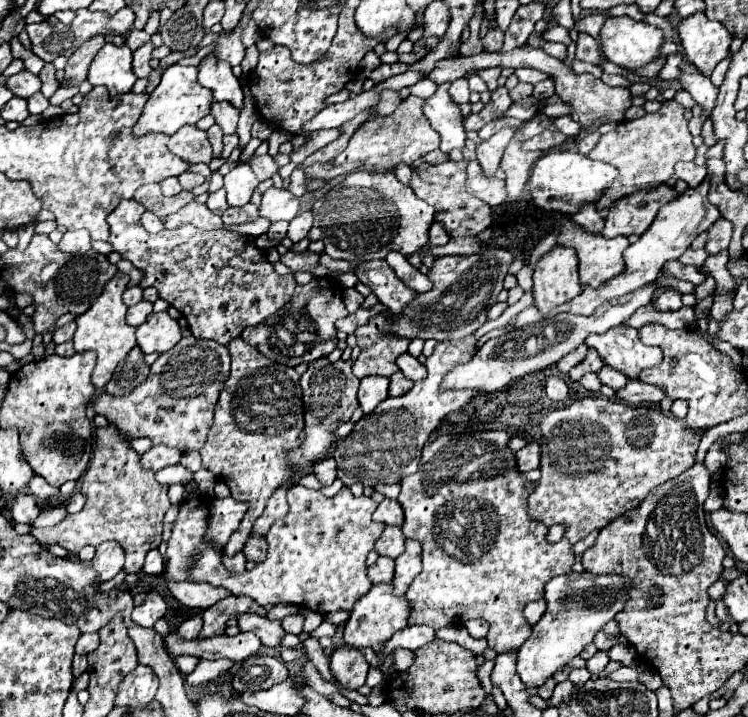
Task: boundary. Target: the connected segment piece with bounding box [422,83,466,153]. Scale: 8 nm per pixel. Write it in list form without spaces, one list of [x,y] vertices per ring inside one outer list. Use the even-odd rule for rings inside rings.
[[[450,83],[438,85],[438,91],[428,97],[422,107],[422,113],[428,117],[430,125],[440,133],[440,149],[444,153],[450,153],[452,149],[462,149],[466,141],[460,107],[452,101],[448,89]]]

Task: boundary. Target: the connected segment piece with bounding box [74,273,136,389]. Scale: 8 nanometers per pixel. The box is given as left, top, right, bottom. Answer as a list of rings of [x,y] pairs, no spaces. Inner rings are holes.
[[[116,273],[104,287],[102,295],[92,303],[92,307],[82,313],[76,323],[78,329],[74,333],[74,349],[76,351],[96,351],[98,353],[98,361],[92,373],[92,383],[96,389],[104,389],[106,383],[112,379],[112,371],[114,367],[126,357],[126,353],[136,345],[136,329],[130,327],[126,323],[126,305],[122,301],[122,293],[128,287],[130,277],[124,273]]]

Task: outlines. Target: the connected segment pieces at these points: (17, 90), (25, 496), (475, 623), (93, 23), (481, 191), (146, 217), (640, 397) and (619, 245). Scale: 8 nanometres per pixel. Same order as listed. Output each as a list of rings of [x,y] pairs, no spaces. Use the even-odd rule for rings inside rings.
[[[20,71],[16,75],[10,75],[4,83],[16,97],[28,99],[30,95],[34,95],[36,91],[40,91],[40,77],[32,75],[30,71]]]
[[[18,493],[12,507],[10,507],[10,513],[12,513],[12,519],[16,523],[28,523],[32,525],[34,519],[38,517],[40,509],[36,505],[36,499],[30,495],[30,493]]]
[[[472,619],[470,623],[466,623],[466,629],[468,629],[468,633],[470,633],[474,639],[482,639],[482,637],[486,637],[490,625],[488,625],[484,619]]]
[[[128,7],[120,9],[116,15],[98,13],[98,11],[90,11],[90,9],[78,9],[74,21],[68,23],[68,25],[50,23],[50,21],[44,19],[42,23],[26,25],[26,31],[28,31],[30,41],[32,41],[32,53],[38,55],[42,61],[54,61],[60,55],[70,57],[82,43],[90,41],[98,33],[118,33],[118,35],[122,35],[122,33],[126,33],[130,29],[130,23],[134,23],[134,13]]]
[[[470,161],[466,169],[466,191],[476,195],[490,207],[502,205],[506,201],[506,183],[496,177],[486,177],[478,161]]]
[[[146,211],[146,213],[142,215],[142,225],[144,225],[144,229],[150,231],[150,233],[158,233],[158,231],[164,229],[162,221],[160,221],[154,213],[150,213],[150,211]]]
[[[628,381],[620,391],[616,391],[616,397],[630,403],[630,405],[640,405],[640,403],[658,403],[664,399],[662,391],[658,387],[650,387],[642,381]]]
[[[566,219],[562,223],[558,223],[554,229],[558,229],[558,245],[560,247],[572,247],[576,251],[578,271],[580,271],[580,283],[582,285],[598,287],[604,281],[612,279],[614,275],[622,273],[622,267],[624,267],[622,251],[630,245],[626,237],[604,239],[602,235],[586,235],[586,231],[582,231],[582,227],[576,227],[576,223],[572,223],[572,221],[566,223]]]

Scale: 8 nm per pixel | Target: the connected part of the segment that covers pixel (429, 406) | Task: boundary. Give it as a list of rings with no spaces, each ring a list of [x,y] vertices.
[[[474,335],[460,341],[438,343],[432,357],[428,357],[424,363],[428,369],[428,377],[424,381],[416,381],[414,387],[402,397],[388,397],[386,401],[382,401],[374,413],[362,417],[362,421],[354,425],[348,437],[336,443],[332,457],[336,461],[336,477],[344,483],[344,487],[352,487],[354,483],[362,483],[364,487],[376,487],[378,483],[390,485],[416,471],[422,457],[422,447],[432,431],[448,413],[458,411],[474,397],[474,391],[440,393],[440,383],[444,375],[456,365],[470,361],[476,353],[474,347]]]

